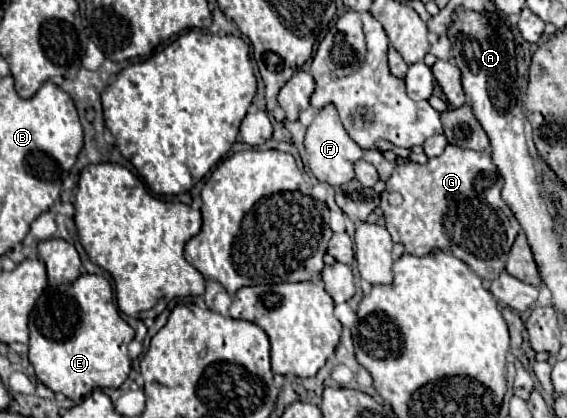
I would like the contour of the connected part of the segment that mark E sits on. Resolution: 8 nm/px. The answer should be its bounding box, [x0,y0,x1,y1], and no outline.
[30,274,134,400]

